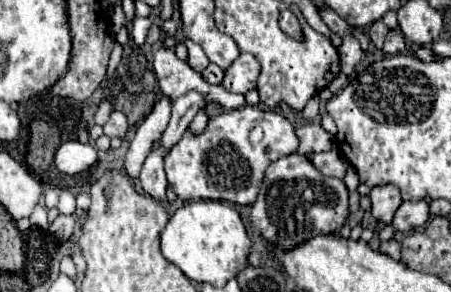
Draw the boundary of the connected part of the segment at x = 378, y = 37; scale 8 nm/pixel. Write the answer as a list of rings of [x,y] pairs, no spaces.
[[[376,21],[376,23],[370,27],[370,31],[368,31],[370,41],[372,41],[374,46],[378,47],[378,49],[382,49],[382,43],[384,43],[386,33],[388,33],[388,29],[386,29],[386,25],[384,25],[382,21]]]

